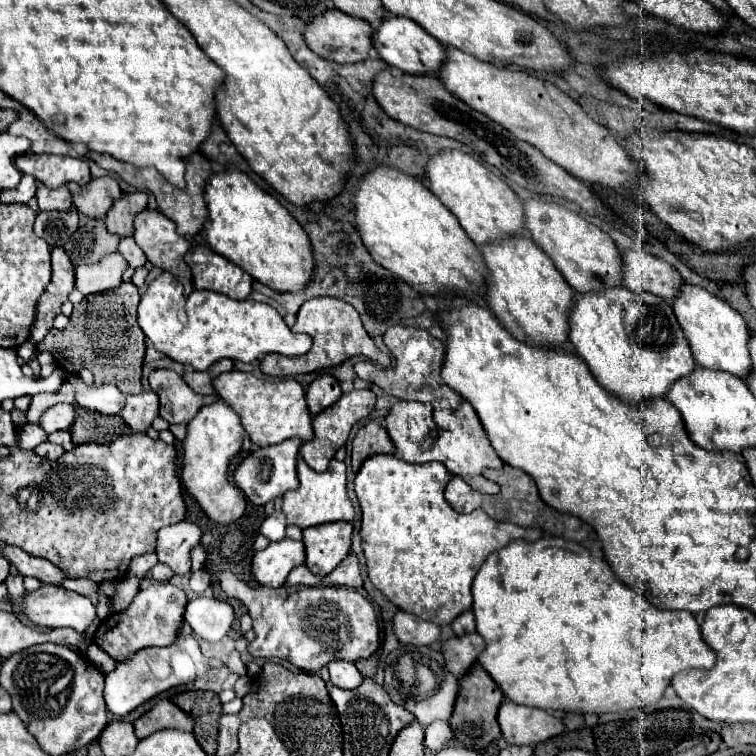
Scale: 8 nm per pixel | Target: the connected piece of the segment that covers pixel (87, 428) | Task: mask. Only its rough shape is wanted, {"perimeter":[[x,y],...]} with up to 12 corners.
{"perimeter":[[78,408],[74,444],[112,442],[130,428],[120,416]]}

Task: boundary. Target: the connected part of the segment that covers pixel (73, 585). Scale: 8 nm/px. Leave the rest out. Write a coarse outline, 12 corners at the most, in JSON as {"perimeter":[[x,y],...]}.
{"perimeter":[[65,579],[65,589],[84,596],[98,591],[99,585],[92,580]]}

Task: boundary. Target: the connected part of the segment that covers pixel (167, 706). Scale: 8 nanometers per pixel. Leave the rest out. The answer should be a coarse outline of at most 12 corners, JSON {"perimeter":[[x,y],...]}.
{"perimeter":[[160,700],[134,722],[138,738],[164,728],[192,732],[192,716]]}

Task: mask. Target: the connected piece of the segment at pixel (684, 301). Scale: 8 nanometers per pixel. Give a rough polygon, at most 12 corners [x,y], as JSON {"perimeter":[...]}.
{"perimeter":[[684,284],[672,308],[698,366],[746,378],[750,328]]}

